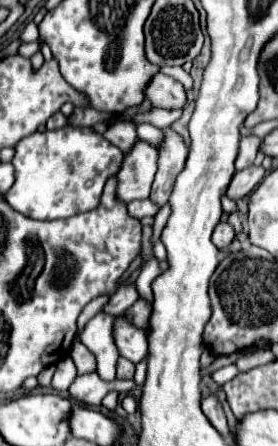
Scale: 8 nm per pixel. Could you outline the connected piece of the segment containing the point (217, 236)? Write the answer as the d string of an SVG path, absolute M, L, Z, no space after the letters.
M220 221L212 233L212 243L218 247L218 249L226 249L234 239L234 229L226 223L226 221Z

